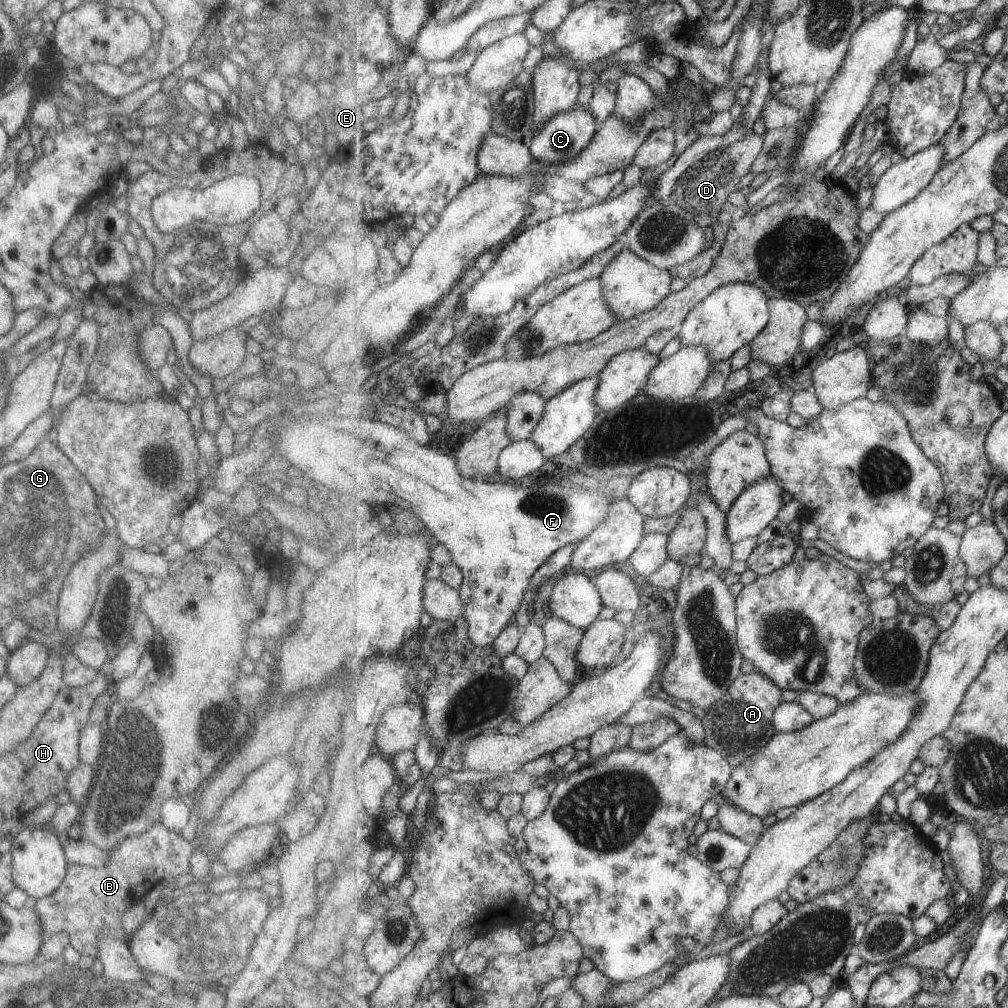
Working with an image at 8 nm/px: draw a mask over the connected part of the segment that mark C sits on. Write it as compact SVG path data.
M587 106L560 112L536 129L535 134L528 139L530 152L535 161L555 164L569 162L589 146L599 127L599 121Z

